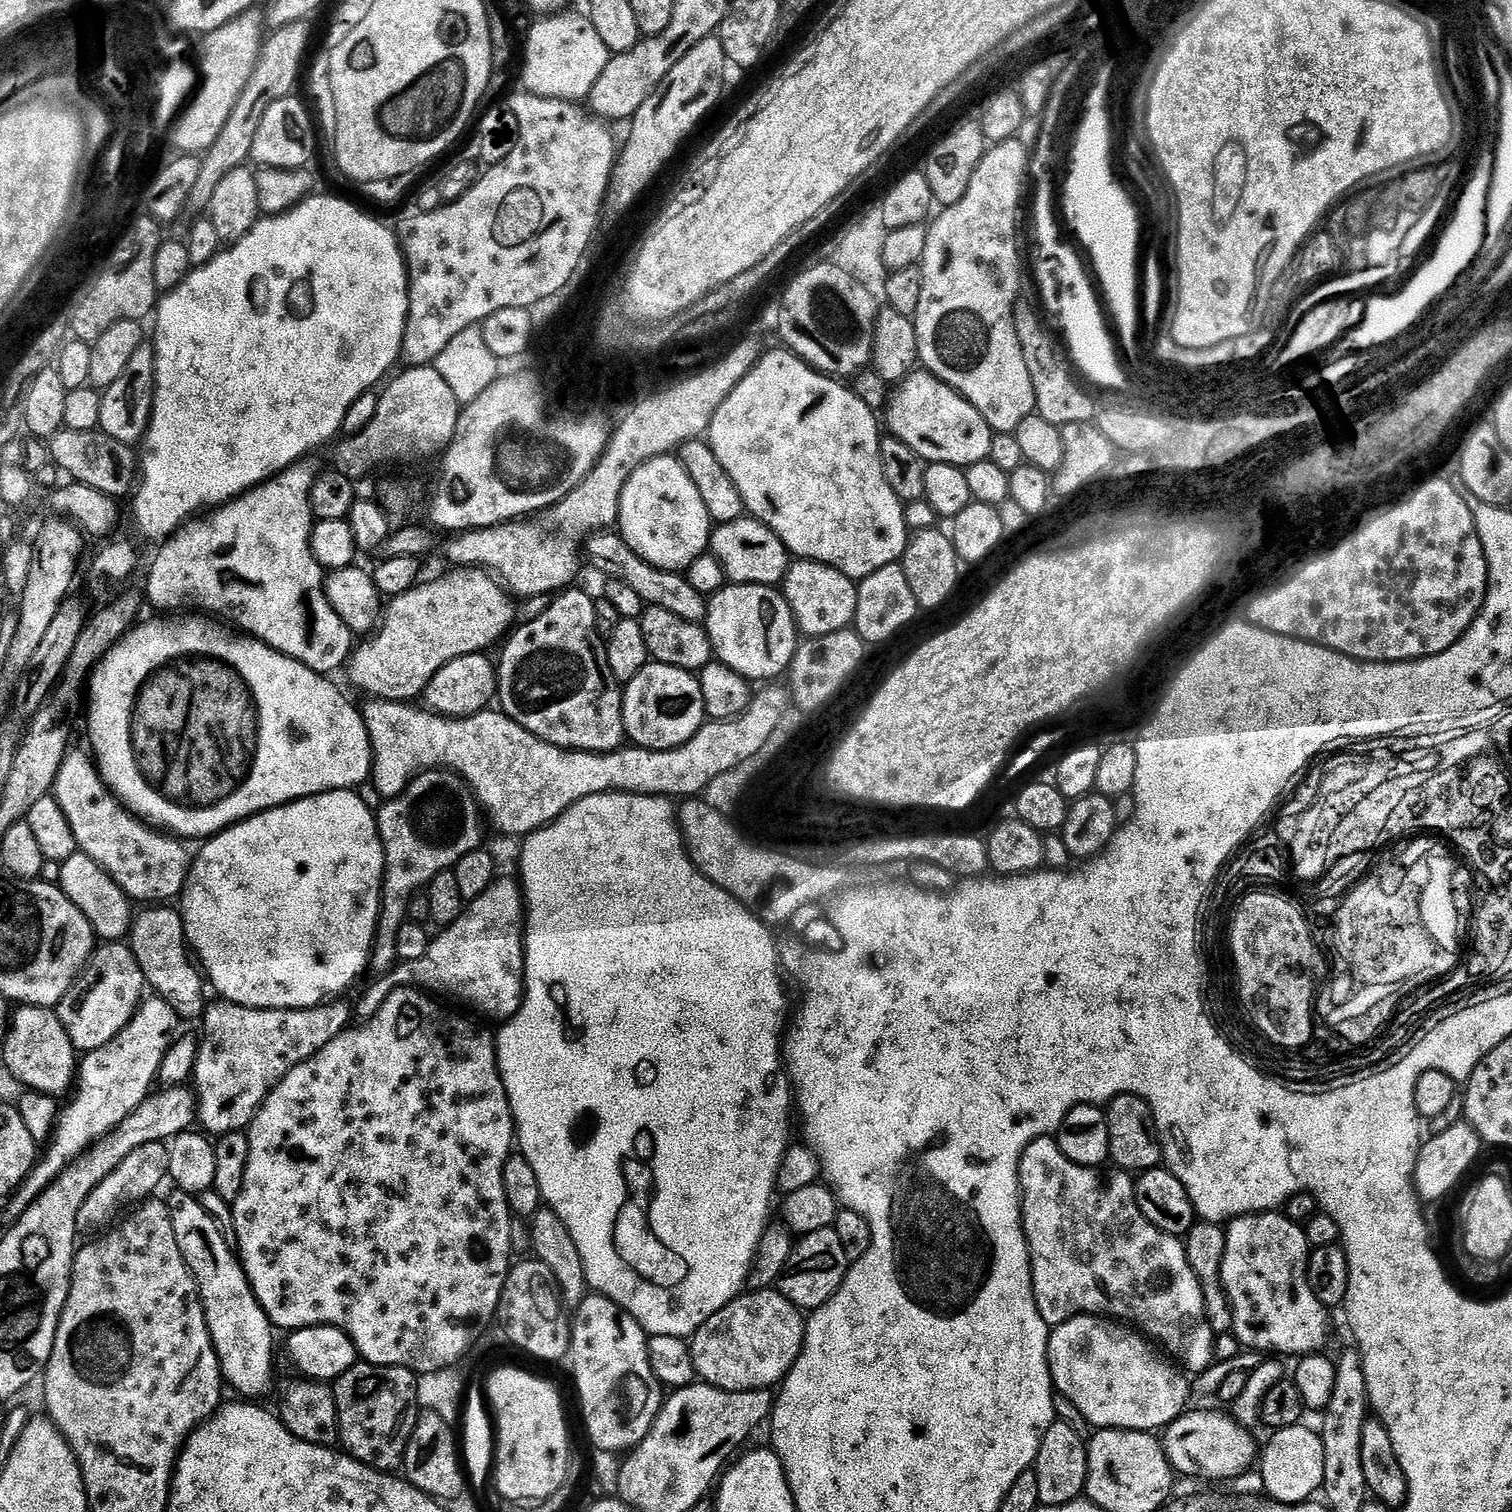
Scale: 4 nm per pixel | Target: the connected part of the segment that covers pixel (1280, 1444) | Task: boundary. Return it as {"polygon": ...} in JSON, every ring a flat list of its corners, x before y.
{"polygon":[[1299,1424,1275,1431,1265,1450,1260,1454,1258,1469,1262,1476,1265,1495,1284,1505,1305,1503,1323,1489,1325,1482,1326,1454,1319,1431]]}

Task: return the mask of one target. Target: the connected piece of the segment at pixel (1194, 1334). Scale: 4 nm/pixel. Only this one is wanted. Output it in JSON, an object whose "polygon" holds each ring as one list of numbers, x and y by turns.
{"polygon":[[1052,1136,1038,1138,1024,1151,1024,1157,1020,1159,1020,1194,1024,1214,1024,1237,1028,1239,1028,1253,1032,1259,1032,1289,1034,1290,1034,1302,1038,1306,1038,1314,1042,1314,1042,1318,1050,1326,1066,1323,1067,1320,1081,1314,1115,1318,1117,1321,1127,1322,1138,1329,1145,1337,1158,1343,1167,1353,1174,1352,1176,1357,1183,1360,1185,1364,1183,1364,1183,1367,1187,1373,1194,1376,1200,1375,1215,1363,1218,1334,1209,1322,1204,1288,1186,1258,1184,1240,1179,1236,1166,1234,1162,1230,1158,1230,1158,1226,1151,1224,1146,1218,1146,1214,1142,1214,1142,1210,1138,1210,1135,1179,1123,1170,1116,1170,1113,1173,1113,1176,1108,1176,1103,1180,1097,1169,1083,1168,1074,1162,1070,1162,1070,1158,1066,1158,1062,1154,1059,1143]]}

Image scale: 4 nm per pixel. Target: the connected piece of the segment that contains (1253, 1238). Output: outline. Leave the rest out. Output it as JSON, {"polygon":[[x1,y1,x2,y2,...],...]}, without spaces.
{"polygon":[[1283,1211,1275,1212,1258,1212,1254,1216,1239,1216,1237,1220,1231,1221,1226,1228,1226,1254,1222,1258,1222,1286,1224,1292,1228,1295,1228,1303,1232,1306,1232,1332,1237,1340,1245,1349,1255,1350,1260,1354,1265,1352,1285,1352,1291,1358,1299,1358,1301,1356,1311,1356,1319,1353,1328,1344,1328,1316,1329,1309,1324,1307,1322,1302,1318,1302,1318,1298,1314,1298,1314,1290,1310,1290,1310,1282,1308,1281,1308,1257,1310,1249,1308,1247,1308,1239,1301,1225,1293,1222,1289,1216,1284,1215]]}

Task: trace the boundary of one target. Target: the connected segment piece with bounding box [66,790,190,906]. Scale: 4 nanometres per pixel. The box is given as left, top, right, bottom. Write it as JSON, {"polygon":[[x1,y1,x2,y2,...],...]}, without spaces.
{"polygon":[[100,790,97,796,95,793,94,798,90,798,85,804,68,804,66,822,70,822,70,830,74,830,77,849,94,858,94,862,98,862,98,866,102,866,102,870,106,870,106,874,110,874,110,878,118,882,129,901,145,900,145,905,156,906,161,902,175,901,184,891,184,882,188,878,190,867,190,852,188,856,187,850,183,848,185,845,177,837,155,830,136,819,107,791]]}

